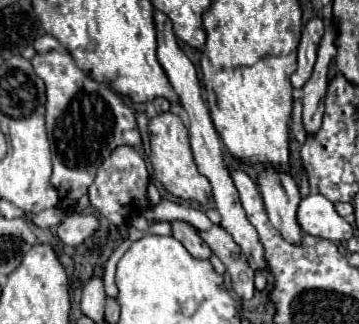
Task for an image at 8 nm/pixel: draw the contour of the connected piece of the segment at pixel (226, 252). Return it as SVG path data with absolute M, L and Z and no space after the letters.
M212 225L210 231L200 231L200 237L208 243L214 255L224 263L236 295L242 299L252 299L254 271L250 269L248 259L244 257L240 247L232 241L232 237L220 225Z

